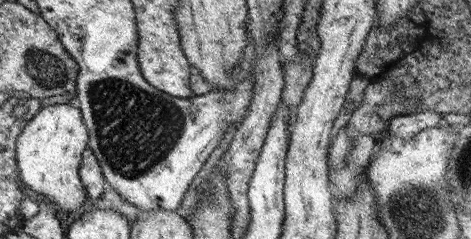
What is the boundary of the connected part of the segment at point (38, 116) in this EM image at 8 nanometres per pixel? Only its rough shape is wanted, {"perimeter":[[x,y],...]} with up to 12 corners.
{"perimeter":[[80,108],[40,109],[16,142],[22,183],[62,213],[87,197]]}

